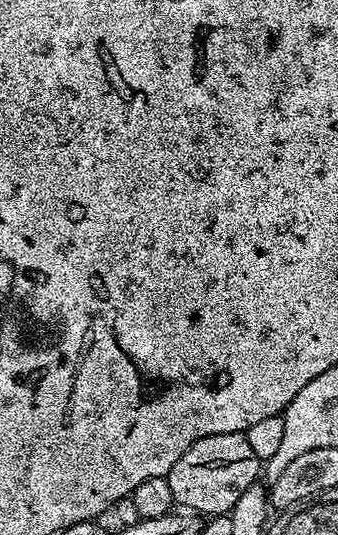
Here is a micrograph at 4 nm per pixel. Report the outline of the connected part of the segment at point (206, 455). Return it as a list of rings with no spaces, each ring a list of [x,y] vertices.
[[[212,434],[184,450],[165,478],[168,486],[172,486],[175,505],[206,518],[221,516],[232,512],[244,490],[259,483],[260,461],[245,434]]]

